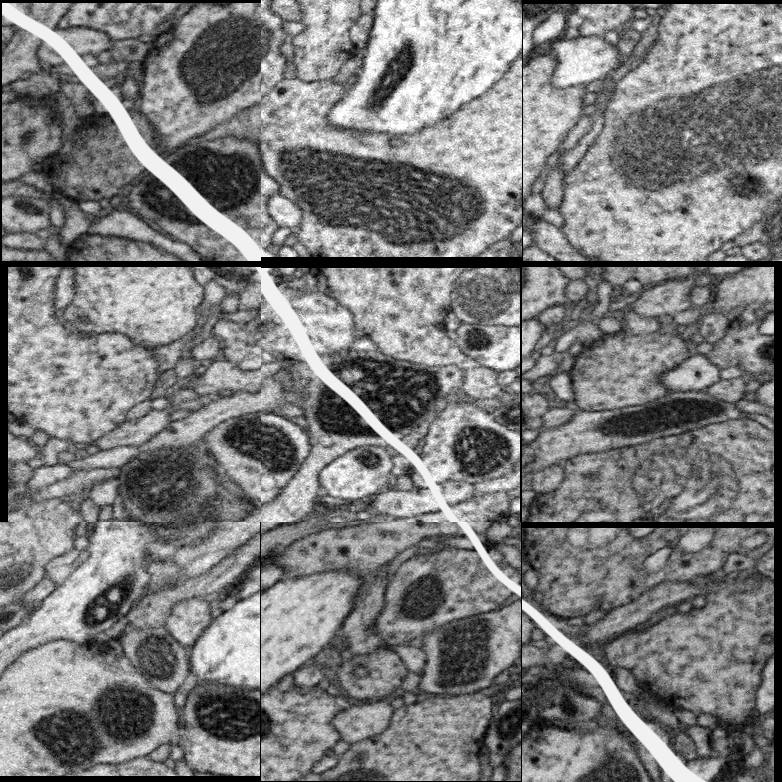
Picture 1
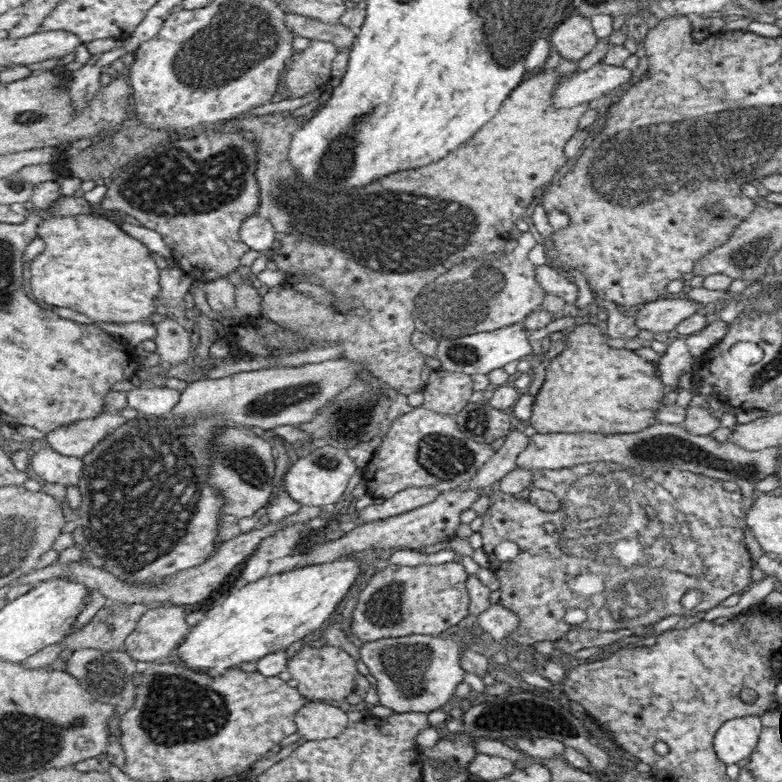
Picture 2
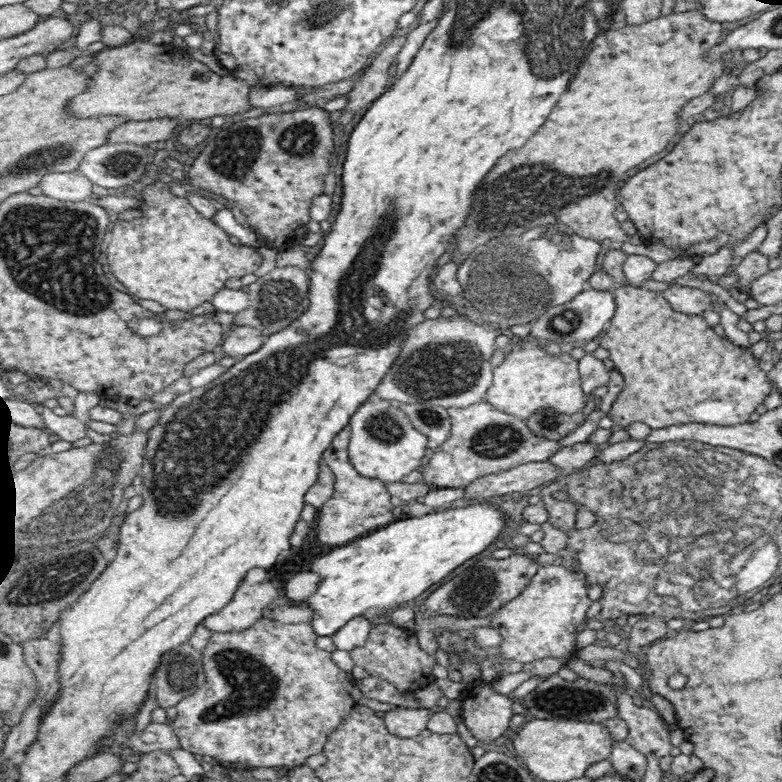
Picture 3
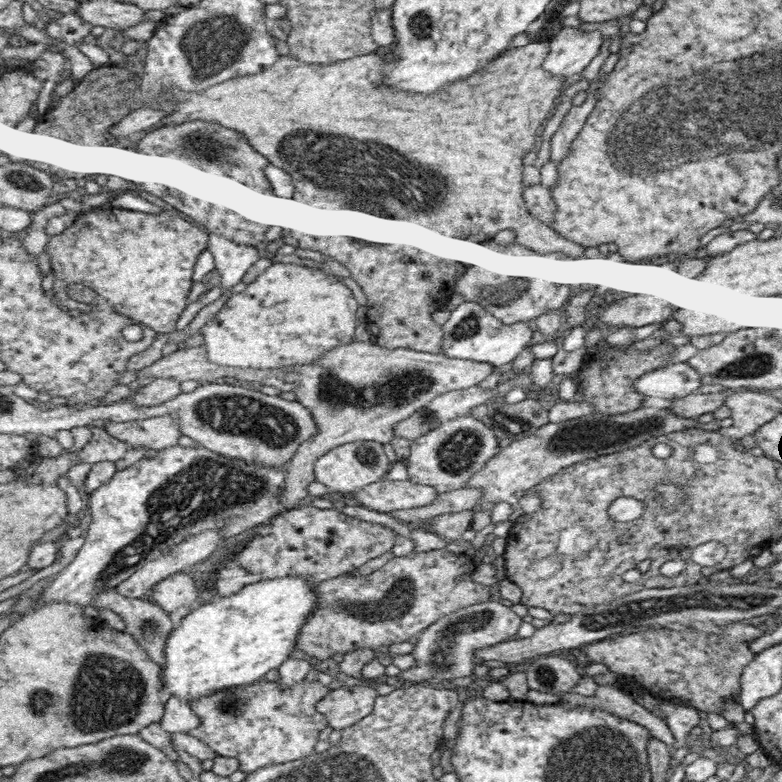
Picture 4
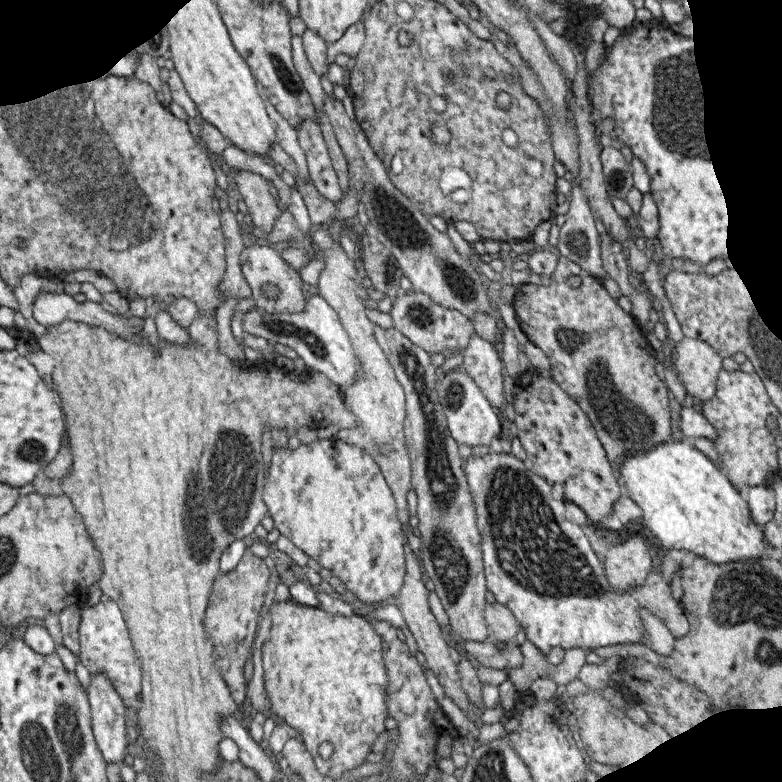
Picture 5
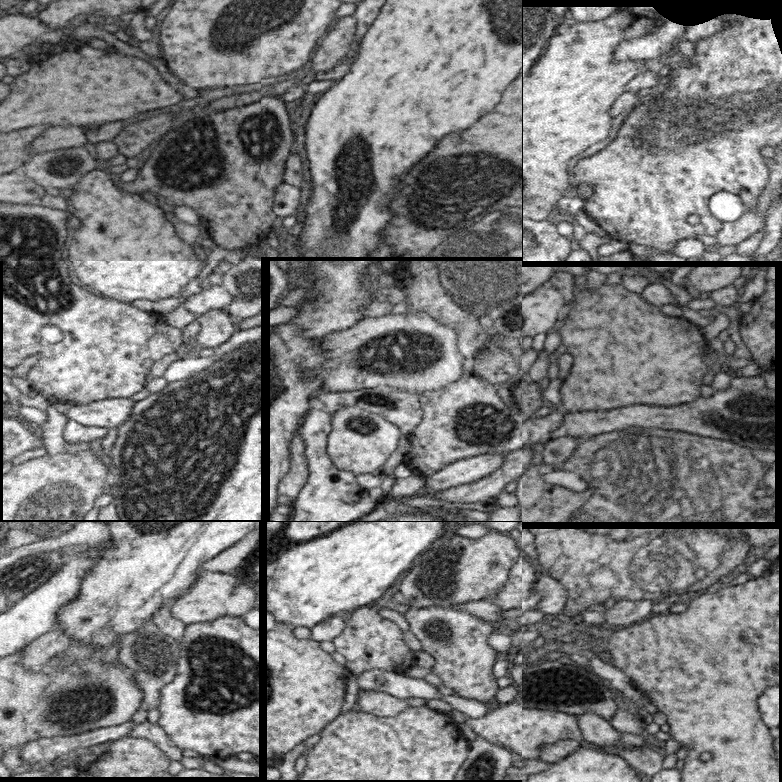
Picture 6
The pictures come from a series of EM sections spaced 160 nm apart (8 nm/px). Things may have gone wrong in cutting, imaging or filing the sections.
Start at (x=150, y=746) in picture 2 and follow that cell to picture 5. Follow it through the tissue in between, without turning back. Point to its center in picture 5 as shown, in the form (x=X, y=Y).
(x=748, y=452)

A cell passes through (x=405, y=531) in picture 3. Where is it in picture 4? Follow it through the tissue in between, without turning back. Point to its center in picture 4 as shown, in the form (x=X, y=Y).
(x=236, y=641)

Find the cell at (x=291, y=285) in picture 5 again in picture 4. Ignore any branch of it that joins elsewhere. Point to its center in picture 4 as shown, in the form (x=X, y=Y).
(x=513, y=295)

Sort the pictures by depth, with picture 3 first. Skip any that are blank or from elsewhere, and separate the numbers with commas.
3, 6, 2, 1, 4, 5

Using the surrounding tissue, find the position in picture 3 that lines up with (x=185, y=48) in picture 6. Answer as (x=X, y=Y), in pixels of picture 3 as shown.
(x=232, y=52)

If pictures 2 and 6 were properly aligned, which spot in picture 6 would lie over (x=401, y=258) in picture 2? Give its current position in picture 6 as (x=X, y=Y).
(x=428, y=219)

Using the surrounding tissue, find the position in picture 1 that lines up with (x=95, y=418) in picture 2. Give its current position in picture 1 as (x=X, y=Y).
(x=129, y=425)

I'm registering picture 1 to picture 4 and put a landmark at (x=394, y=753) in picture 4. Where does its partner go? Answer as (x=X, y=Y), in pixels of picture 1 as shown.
(x=414, y=763)

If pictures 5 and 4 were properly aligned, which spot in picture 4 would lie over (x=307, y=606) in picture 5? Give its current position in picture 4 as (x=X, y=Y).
(x=200, y=268)

